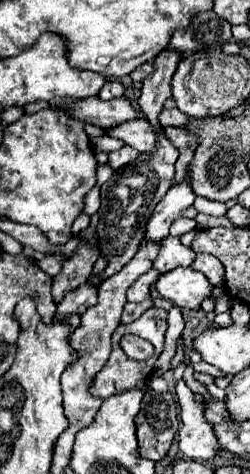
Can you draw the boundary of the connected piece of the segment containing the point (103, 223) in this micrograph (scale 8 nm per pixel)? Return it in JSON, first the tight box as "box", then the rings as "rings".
{"box":[88,134,178,286],"rings":[[[164,134],[158,138],[158,146],[150,154],[140,154],[138,160],[114,170],[114,176],[102,184],[102,206],[98,210],[98,250],[106,258],[108,266],[100,274],[92,274],[88,282],[98,286],[106,278],[114,276],[132,258],[138,244],[146,234],[146,222],[154,212],[154,206],[166,196],[174,182],[174,164],[178,160],[178,148],[166,140]]]}

